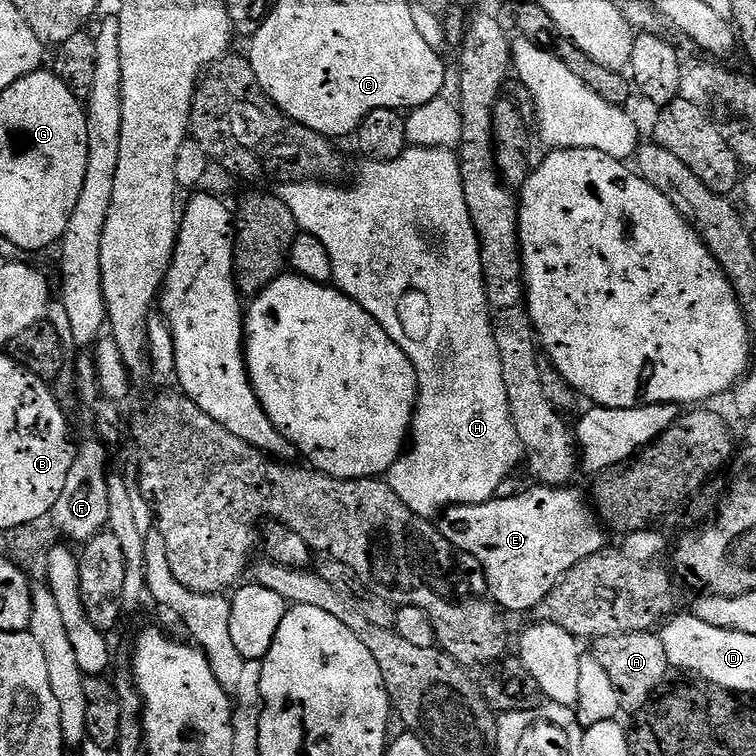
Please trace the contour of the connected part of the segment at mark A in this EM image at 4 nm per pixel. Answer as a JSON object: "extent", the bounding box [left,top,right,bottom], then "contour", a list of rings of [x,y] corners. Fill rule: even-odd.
{"extent":[591,631,670,713],"contour":[[[655,631],[603,636],[598,638],[591,648],[591,655],[598,665],[606,670],[611,682],[617,688],[620,694],[620,707],[625,713],[641,712],[658,685],[670,672],[666,646],[662,646],[659,635]]]}

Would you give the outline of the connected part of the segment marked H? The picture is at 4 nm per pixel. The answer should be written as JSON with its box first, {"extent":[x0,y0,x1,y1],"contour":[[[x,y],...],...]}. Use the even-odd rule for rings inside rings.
{"extent":[282,146,524,518],"contour":[[[411,146],[404,149],[404,153],[398,157],[397,160],[391,160],[385,164],[373,164],[371,162],[363,165],[365,168],[361,170],[360,177],[353,182],[349,188],[339,188],[341,185],[336,182],[298,182],[297,184],[286,184],[282,188],[282,198],[290,206],[290,210],[296,219],[296,226],[300,232],[310,234],[314,238],[318,238],[318,242],[322,242],[322,246],[326,246],[326,250],[330,254],[330,266],[332,267],[332,280],[335,287],[339,288],[341,292],[345,292],[350,299],[358,302],[362,306],[362,310],[366,310],[377,320],[382,326],[382,330],[386,330],[386,334],[390,334],[390,338],[394,338],[394,342],[398,342],[398,346],[402,346],[402,350],[410,358],[410,362],[414,362],[414,370],[418,374],[418,398],[416,399],[416,412],[412,415],[412,430],[410,433],[410,447],[401,455],[397,460],[395,466],[391,468],[386,474],[386,482],[394,490],[394,494],[398,494],[398,498],[402,498],[402,502],[406,502],[406,506],[410,506],[410,510],[416,516],[427,516],[429,518],[435,517],[441,510],[447,510],[458,504],[485,504],[488,500],[493,499],[497,495],[496,492],[504,484],[504,479],[515,470],[516,467],[521,467],[522,457],[524,456],[524,448],[520,444],[518,438],[518,430],[514,430],[514,422],[510,414],[510,402],[506,398],[506,382],[502,382],[502,362],[498,354],[498,346],[494,342],[494,334],[492,333],[492,315],[488,313],[488,299],[486,298],[486,290],[484,289],[484,275],[482,274],[482,258],[480,257],[480,243],[476,237],[476,231],[472,225],[470,218],[470,210],[466,210],[466,198],[462,194],[462,178],[460,177],[460,162],[455,151],[446,148],[413,148]],[[431,224],[440,224],[436,228],[436,232],[440,235],[440,248],[444,251],[444,256],[440,252],[435,252],[432,249],[432,244],[428,241],[428,236],[424,231],[427,230]]]}

